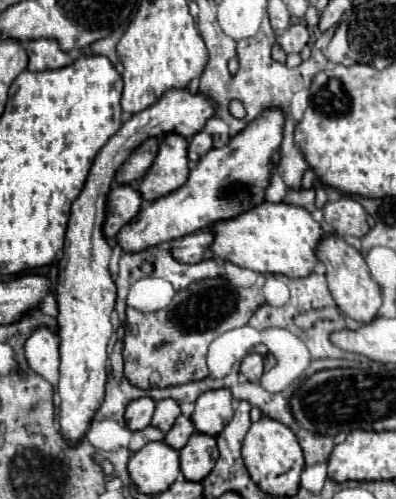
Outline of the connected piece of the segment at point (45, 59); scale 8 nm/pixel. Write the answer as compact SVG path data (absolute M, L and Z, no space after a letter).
M31 40L25 44L27 54L29 54L29 70L39 72L39 70L49 70L49 68L65 68L73 64L73 58L63 52L57 44L57 40Z

